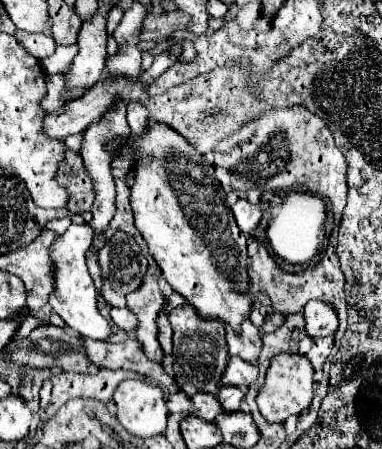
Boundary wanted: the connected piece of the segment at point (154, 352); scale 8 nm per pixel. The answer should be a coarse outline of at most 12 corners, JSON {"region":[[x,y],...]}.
{"region":[[147,274],[127,306],[139,318],[135,338],[155,362],[157,342],[157,316],[167,298],[157,276]]}

